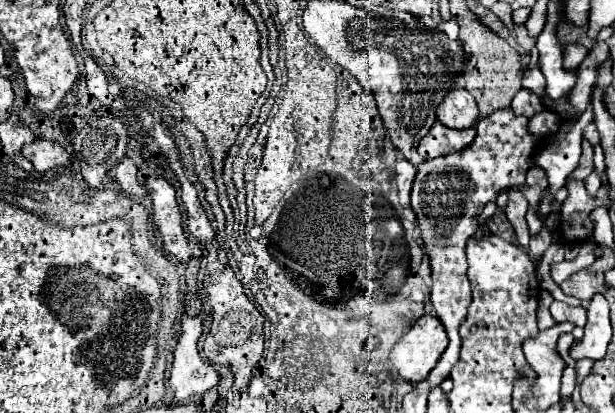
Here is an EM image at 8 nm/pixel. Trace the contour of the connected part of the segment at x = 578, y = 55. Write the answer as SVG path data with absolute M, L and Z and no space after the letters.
M563 43L563 69L577 71L587 55L589 55L587 47L579 43Z

